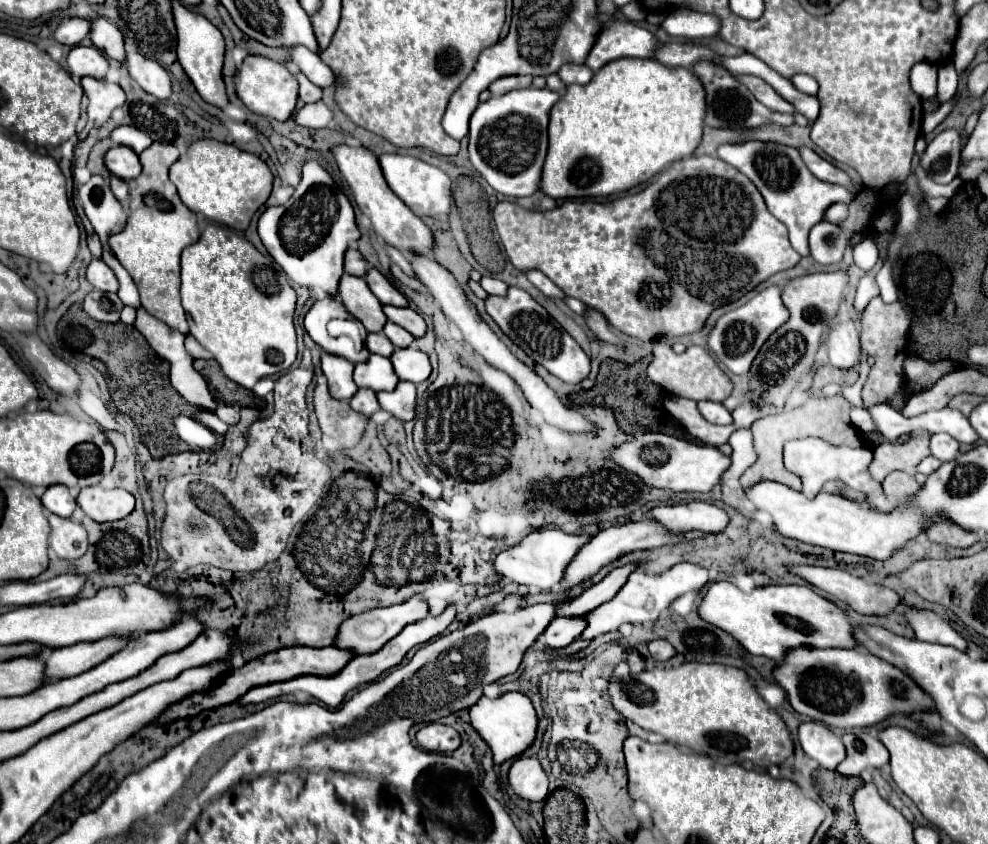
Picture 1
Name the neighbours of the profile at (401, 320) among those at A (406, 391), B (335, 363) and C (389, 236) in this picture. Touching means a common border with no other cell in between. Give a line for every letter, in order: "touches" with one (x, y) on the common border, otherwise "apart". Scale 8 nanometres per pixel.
A: apart
B: apart
C: apart

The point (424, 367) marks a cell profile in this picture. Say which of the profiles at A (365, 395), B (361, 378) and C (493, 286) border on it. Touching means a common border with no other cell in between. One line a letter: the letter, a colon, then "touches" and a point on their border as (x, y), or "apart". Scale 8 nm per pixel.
A: apart
B: touches (394, 369)
C: apart

